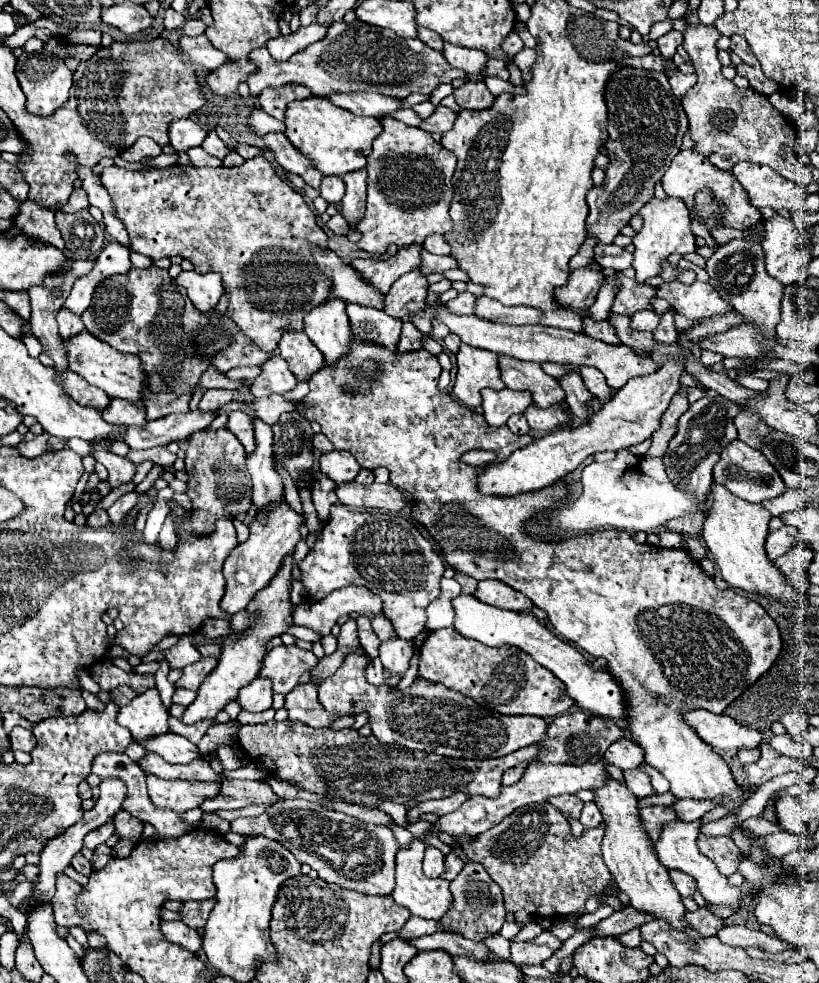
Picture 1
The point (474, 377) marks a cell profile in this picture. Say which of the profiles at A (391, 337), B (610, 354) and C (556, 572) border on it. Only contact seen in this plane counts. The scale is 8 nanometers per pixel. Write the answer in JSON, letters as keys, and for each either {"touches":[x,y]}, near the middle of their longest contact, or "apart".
{"A":"apart","B":{"touches":[480,347]},"C":{"touches":[462,402]}}

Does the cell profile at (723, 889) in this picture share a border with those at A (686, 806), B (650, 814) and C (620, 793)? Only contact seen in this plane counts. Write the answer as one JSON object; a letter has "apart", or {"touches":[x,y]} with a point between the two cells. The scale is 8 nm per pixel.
{"A":{"touches":[686,820]},"B":{"touches":[663,828]},"C":{"touches":[659,858]}}

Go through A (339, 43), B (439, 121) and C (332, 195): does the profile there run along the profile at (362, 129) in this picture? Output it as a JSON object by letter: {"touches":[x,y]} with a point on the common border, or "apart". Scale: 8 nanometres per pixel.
{"A":{"touches":[319,95]},"B":"apart","C":{"touches":[332,175]}}

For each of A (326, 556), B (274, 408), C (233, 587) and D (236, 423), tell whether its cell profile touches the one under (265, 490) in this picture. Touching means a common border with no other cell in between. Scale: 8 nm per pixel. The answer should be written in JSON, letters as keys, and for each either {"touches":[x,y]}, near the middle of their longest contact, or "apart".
{"A":"apart","B":{"touches":[261,419]},"C":{"touches":[269,503]},"D":{"touches":[253,435]}}

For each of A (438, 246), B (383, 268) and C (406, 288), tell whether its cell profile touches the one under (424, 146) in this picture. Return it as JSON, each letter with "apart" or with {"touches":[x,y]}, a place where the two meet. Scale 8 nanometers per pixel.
{"A":{"touches":[431,234]},"B":{"touches":[410,243]},"C":"apart"}

